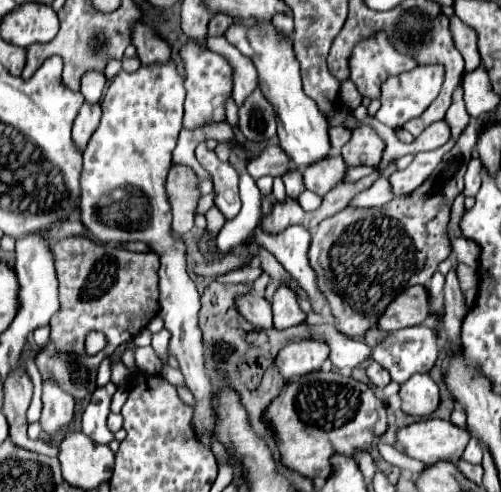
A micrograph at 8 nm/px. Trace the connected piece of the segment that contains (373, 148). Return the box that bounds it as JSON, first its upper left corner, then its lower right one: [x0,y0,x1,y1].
[341,126,383,166]

